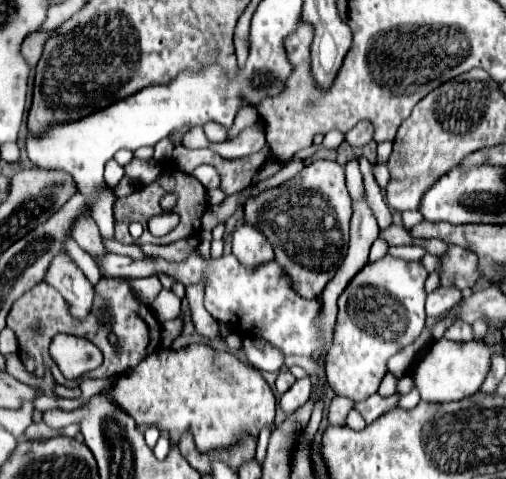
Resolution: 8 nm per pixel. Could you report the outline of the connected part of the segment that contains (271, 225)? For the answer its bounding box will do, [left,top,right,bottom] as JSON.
[244,160,350,298]

